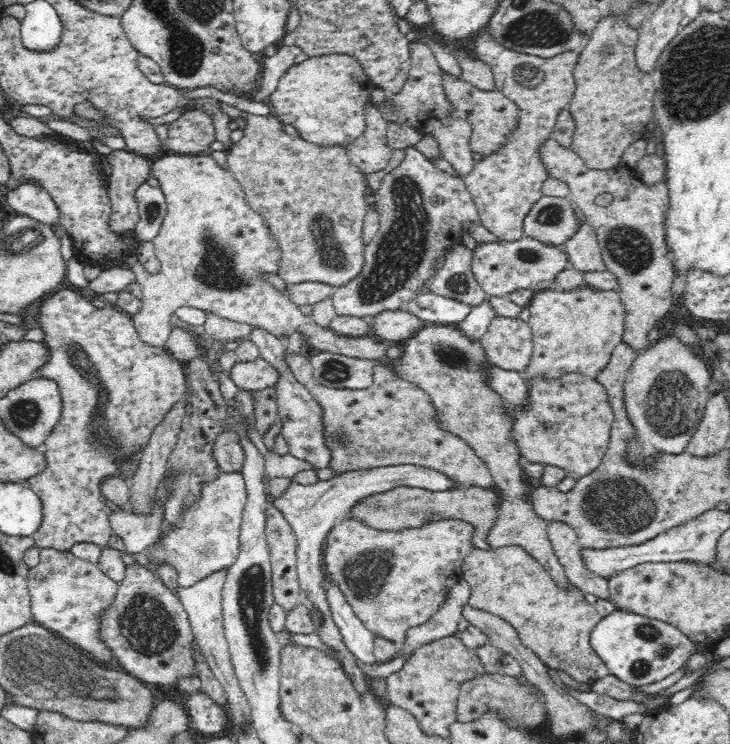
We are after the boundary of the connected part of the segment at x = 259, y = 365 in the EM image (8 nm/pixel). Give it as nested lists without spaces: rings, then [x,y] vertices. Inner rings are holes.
[[[260,356],[250,362],[238,360],[232,366],[229,377],[238,389],[258,391],[275,386],[278,382],[278,369]]]

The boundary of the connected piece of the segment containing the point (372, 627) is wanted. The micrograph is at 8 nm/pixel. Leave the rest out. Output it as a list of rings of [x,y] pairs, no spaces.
[[[348,518],[330,530],[323,546],[324,572],[336,583],[358,619],[376,636],[401,644],[408,630],[424,624],[436,614],[450,589],[461,578],[465,558],[472,553],[473,526],[456,518],[432,520],[420,528],[376,530],[361,520]]]

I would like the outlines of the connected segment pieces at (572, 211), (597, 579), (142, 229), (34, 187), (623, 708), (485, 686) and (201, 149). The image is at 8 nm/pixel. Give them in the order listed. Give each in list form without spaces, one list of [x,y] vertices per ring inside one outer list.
[[[546,195],[542,197],[524,218],[524,234],[546,243],[546,245],[558,246],[559,244],[564,244],[566,240],[570,240],[576,234],[576,228],[580,226],[580,219],[576,215],[579,210],[569,198],[552,198]]]
[[[552,521],[547,523],[548,539],[564,567],[567,579],[578,587],[584,594],[594,594],[598,599],[603,598],[611,601],[607,579],[590,572],[583,563],[577,532],[564,522]]]
[[[147,183],[140,184],[135,193],[139,214],[135,233],[140,241],[152,241],[159,233],[167,211],[165,194],[160,187],[152,187]]]
[[[34,179],[18,183],[13,189],[9,188],[6,201],[14,212],[38,220],[56,231],[62,229],[58,207],[48,191],[40,187]]]
[[[566,690],[576,700],[586,704],[597,714],[609,717],[610,719],[622,720],[624,716],[635,712],[640,712],[646,716],[649,714],[650,708],[643,702],[634,702],[633,700],[618,700],[608,695],[601,695],[594,691],[582,692],[575,690]]]
[[[482,673],[464,682],[459,688],[456,704],[456,721],[470,722],[479,719],[485,712],[496,711],[508,727],[536,727],[546,720],[545,696],[543,691],[529,682],[520,683],[509,675]]]
[[[186,108],[177,120],[169,124],[167,129],[168,138],[164,141],[164,146],[168,153],[198,155],[211,152],[209,146],[215,140],[215,128],[211,114],[205,110]]]

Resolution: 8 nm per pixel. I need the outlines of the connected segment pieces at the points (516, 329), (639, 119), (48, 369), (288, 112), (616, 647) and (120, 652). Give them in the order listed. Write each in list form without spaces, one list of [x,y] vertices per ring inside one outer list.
[[[496,315],[488,330],[480,337],[480,344],[486,351],[486,357],[491,364],[504,370],[516,371],[523,374],[533,355],[533,336],[527,319],[506,318]]]
[[[608,16],[596,24],[580,49],[579,60],[576,64],[573,79],[575,91],[572,100],[566,106],[575,122],[571,149],[580,156],[586,166],[596,170],[610,170],[619,166],[624,151],[646,134],[648,122],[655,117],[653,98],[656,92],[653,78],[637,66],[635,50],[639,39],[638,28],[627,25],[623,16]]]
[[[60,289],[41,301],[42,304],[40,304],[38,315],[39,327],[44,330],[43,343],[47,346],[49,355],[47,362],[34,374],[34,378],[48,377],[50,380],[57,382],[62,398],[62,414],[60,420],[58,420],[58,424],[56,424],[44,445],[46,457],[46,468],[44,468],[44,472],[40,472],[40,475],[32,476],[30,480],[26,481],[28,486],[40,497],[43,513],[43,519],[39,529],[31,538],[40,548],[52,548],[58,551],[70,551],[70,548],[72,548],[74,544],[82,542],[98,544],[98,546],[104,549],[108,547],[108,541],[110,537],[114,536],[114,532],[112,532],[109,525],[109,514],[112,510],[110,509],[110,505],[106,506],[106,498],[100,490],[100,483],[102,480],[106,480],[108,476],[119,476],[120,478],[120,462],[124,462],[124,460],[131,460],[132,462],[132,457],[142,454],[142,451],[134,452],[136,452],[136,450],[144,450],[144,448],[148,446],[152,432],[160,426],[160,422],[166,418],[168,412],[182,400],[187,390],[185,375],[179,365],[179,361],[169,356],[164,347],[150,346],[138,337],[138,331],[136,331],[136,327],[134,327],[134,323],[132,323],[131,314],[123,311],[119,312],[108,305],[105,308],[97,308],[92,304],[92,301],[84,298],[83,294],[76,293],[72,289]]]
[[[348,54],[312,56],[301,64],[292,66],[280,77],[277,89],[269,96],[274,116],[284,125],[296,128],[299,136],[320,146],[348,146],[365,131],[365,108],[371,103],[369,94],[374,85],[365,75],[362,66]]]
[[[620,610],[601,617],[591,630],[589,643],[611,674],[632,687],[660,682],[682,668],[692,654],[712,652],[705,643],[692,642],[671,624]]]
[[[140,563],[126,565],[116,598],[98,617],[100,639],[120,664],[144,684],[166,686],[178,682],[182,678],[180,676],[196,674],[200,678],[191,643],[194,634],[183,604],[158,575]]]

